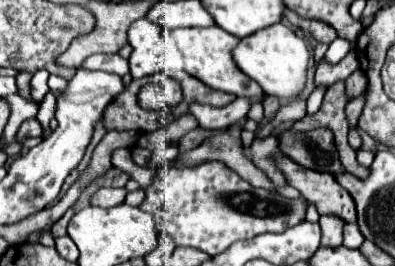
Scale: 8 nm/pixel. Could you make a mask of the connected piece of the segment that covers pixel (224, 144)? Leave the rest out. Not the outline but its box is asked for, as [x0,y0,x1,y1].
[176,128,274,190]

